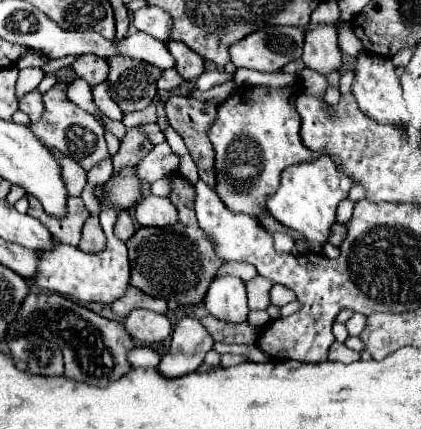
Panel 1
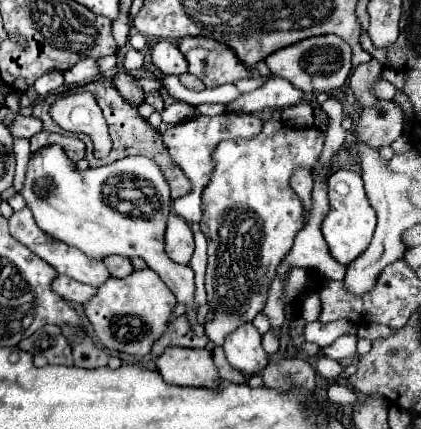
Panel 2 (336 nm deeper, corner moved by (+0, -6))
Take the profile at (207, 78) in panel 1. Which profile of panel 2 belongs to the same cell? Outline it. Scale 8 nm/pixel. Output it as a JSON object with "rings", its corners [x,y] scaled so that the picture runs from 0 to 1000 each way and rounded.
{"rings":[[[644,177],[620,205],[572,219],[558,238],[544,242],[549,261],[620,261],[629,252],[682,252],[720,233],[720,214],[672,182]]]}

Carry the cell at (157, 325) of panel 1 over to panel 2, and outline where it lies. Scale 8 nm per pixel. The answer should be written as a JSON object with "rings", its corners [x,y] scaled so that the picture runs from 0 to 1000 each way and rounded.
{"rings":[[[397,811],[392,825],[373,834],[373,862],[397,895],[416,900],[515,904],[525,895],[525,876],[515,872],[501,821],[487,811]]]}

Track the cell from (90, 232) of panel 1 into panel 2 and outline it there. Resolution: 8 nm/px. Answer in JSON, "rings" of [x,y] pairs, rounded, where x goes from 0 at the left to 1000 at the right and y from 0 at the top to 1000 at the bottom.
{"rings":[[[259,597],[245,606],[249,620],[259,625],[259,639],[268,648],[297,648],[316,634],[316,620],[311,620],[311,606],[306,601],[292,601],[292,597]]]}

